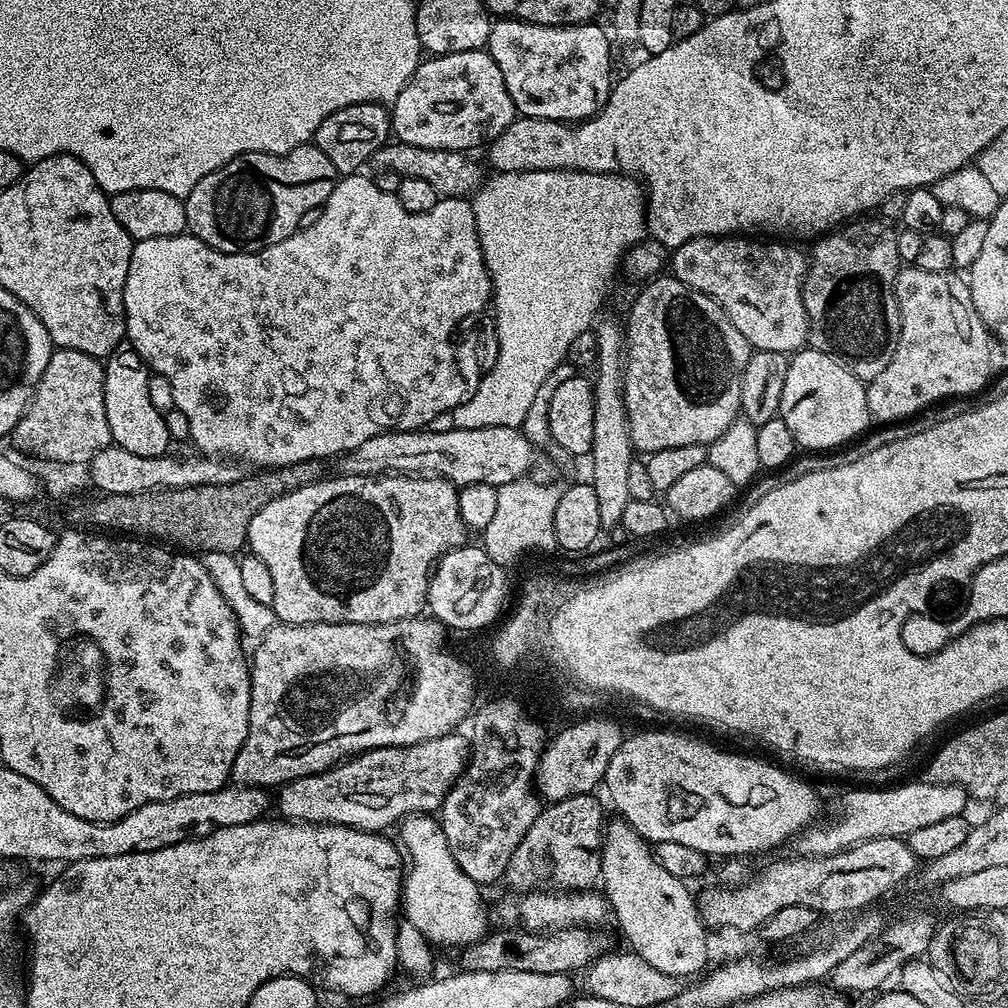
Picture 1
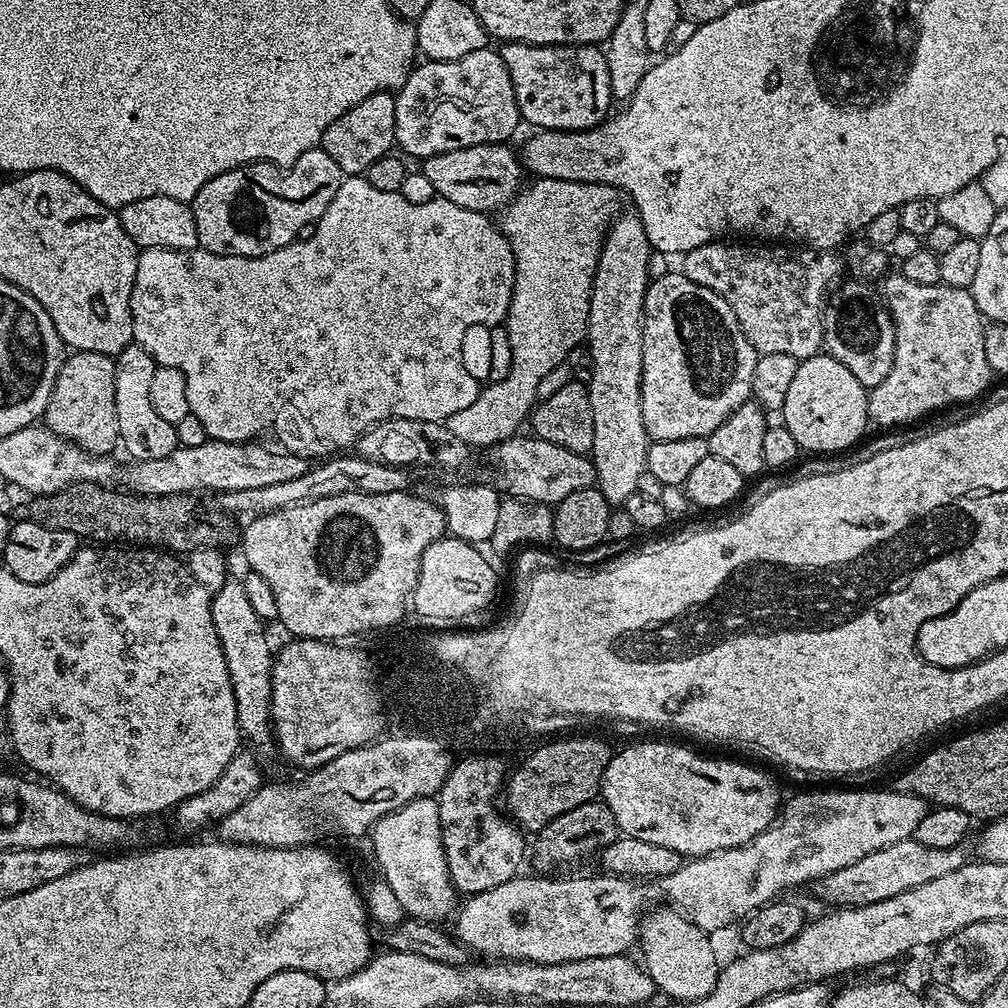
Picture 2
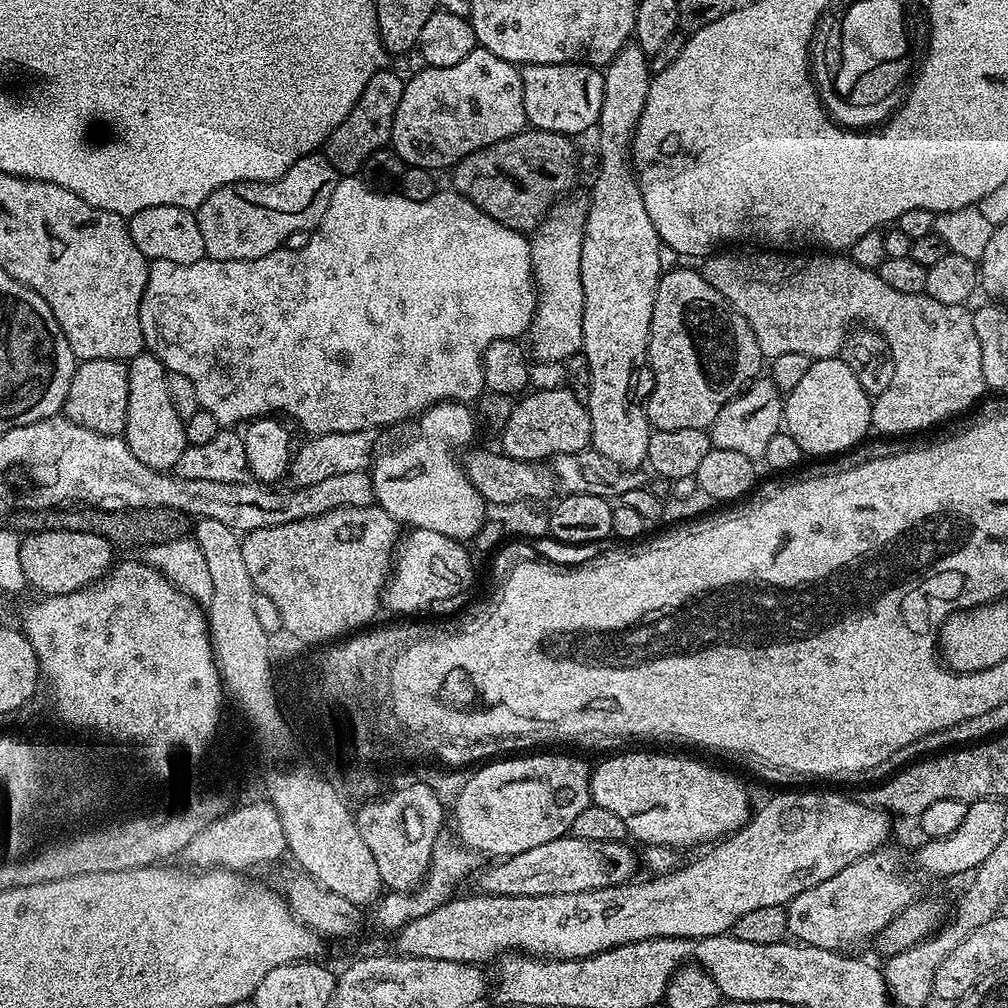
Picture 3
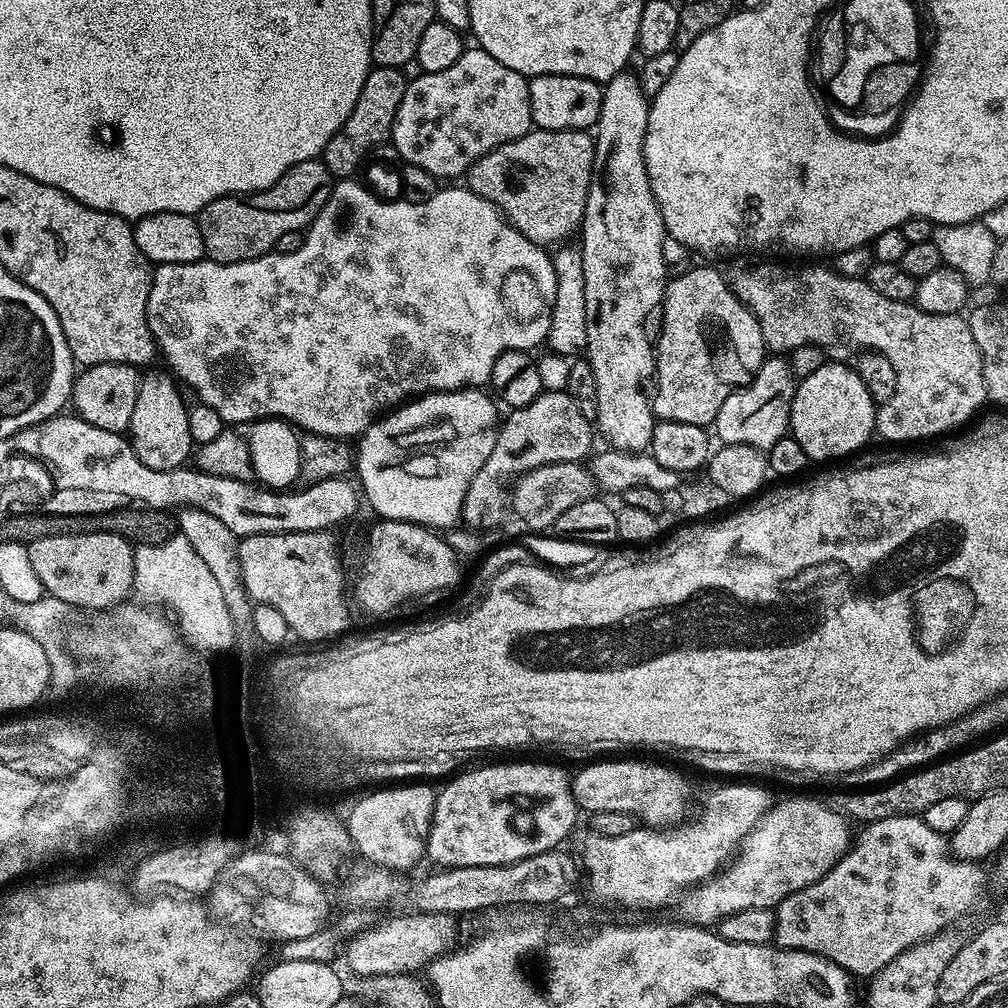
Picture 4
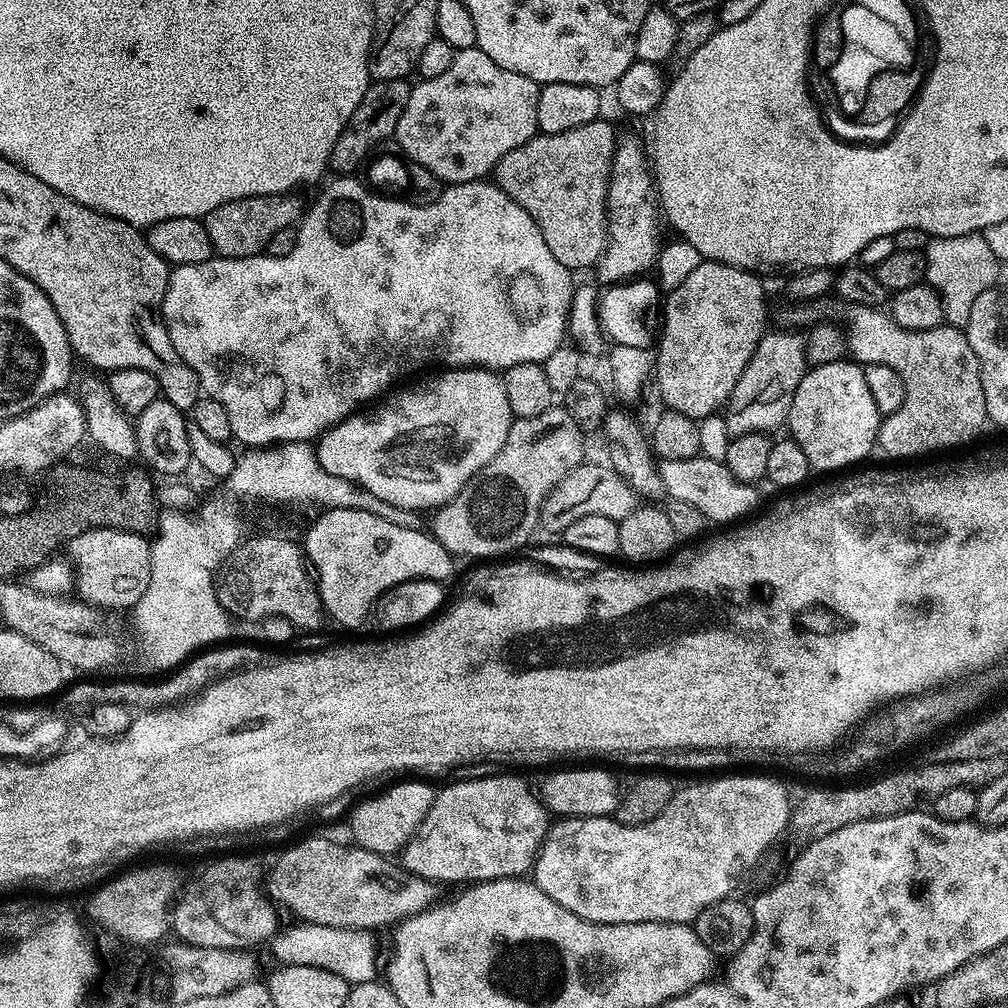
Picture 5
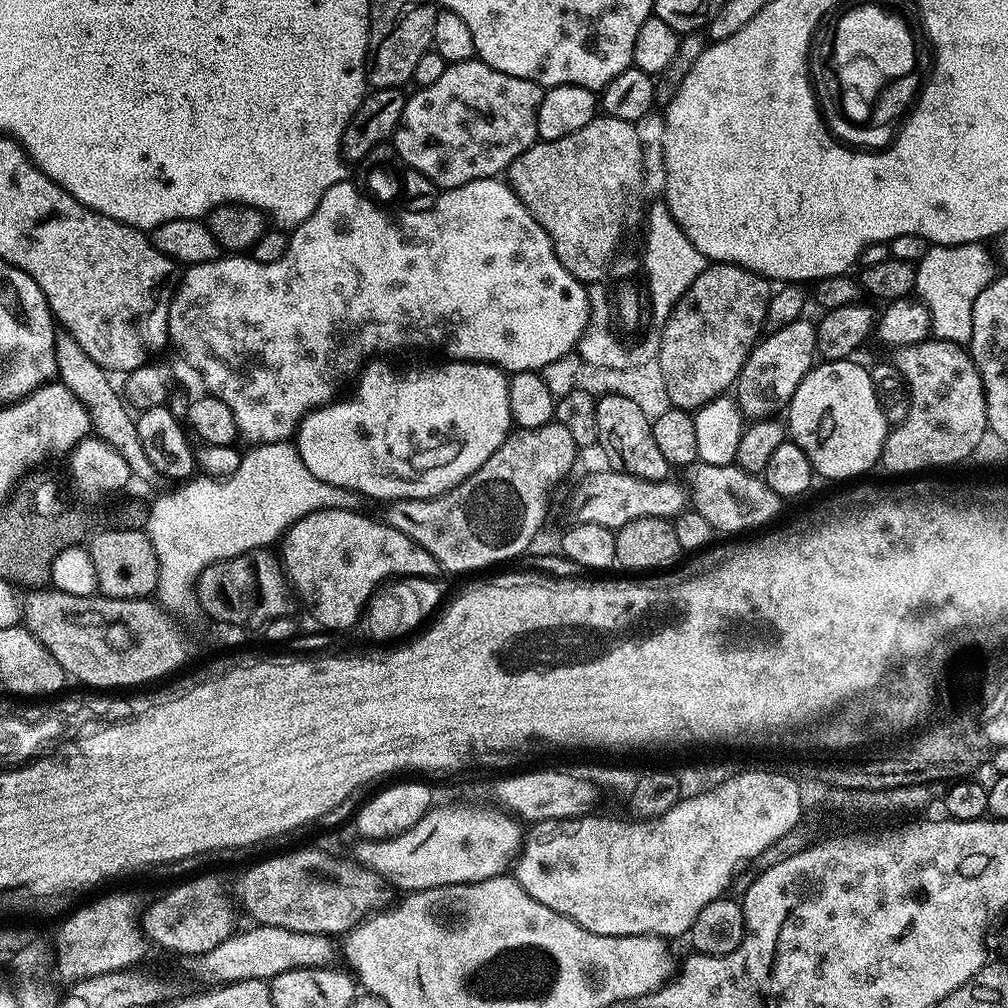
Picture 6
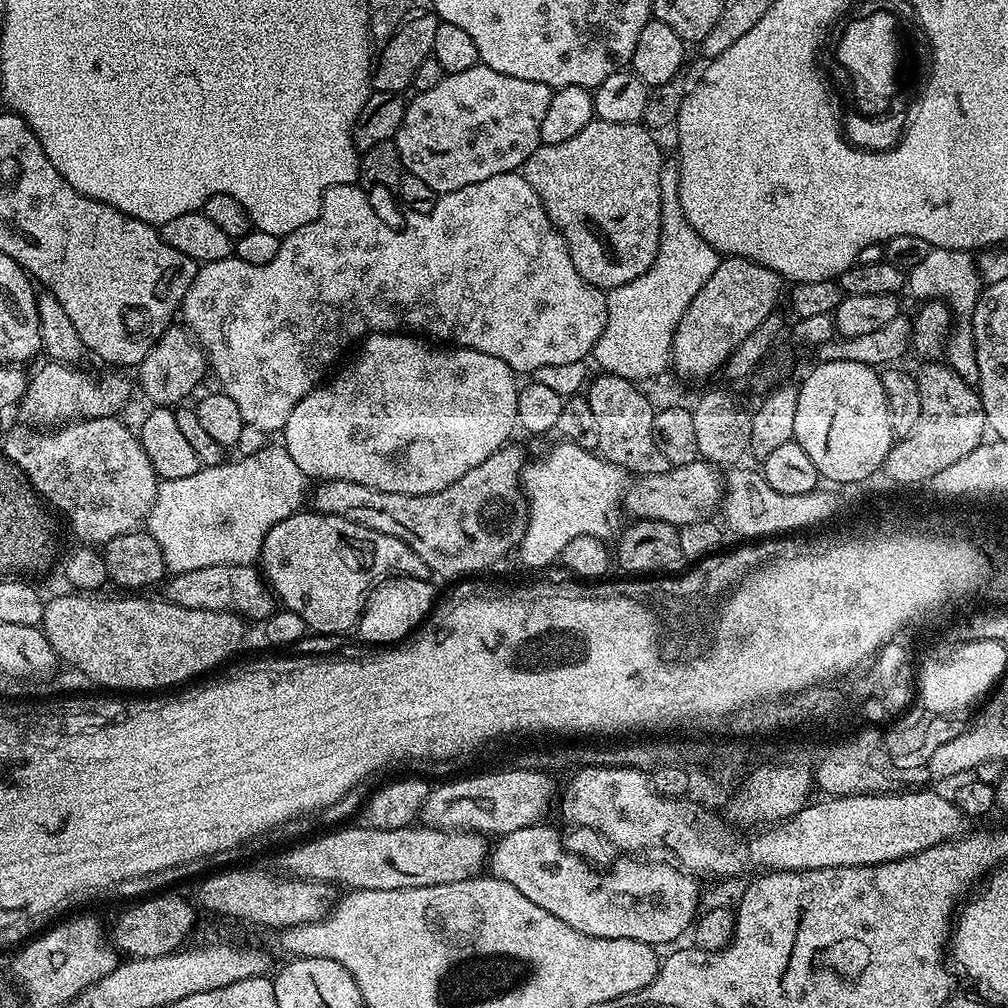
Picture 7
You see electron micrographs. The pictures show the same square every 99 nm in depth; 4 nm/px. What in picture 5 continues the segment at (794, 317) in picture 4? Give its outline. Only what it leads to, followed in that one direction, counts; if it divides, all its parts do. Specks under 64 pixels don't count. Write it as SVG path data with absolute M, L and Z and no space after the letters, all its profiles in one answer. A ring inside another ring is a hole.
M852 306L848 311L846 325L846 352L855 363L881 364L898 370L906 386L906 398L894 414L883 417L880 432L876 436L879 451L888 456L924 456L939 448L956 448L972 440L986 424L986 398L982 394L982 378L978 358L970 346L967 335L959 327L941 326L930 330L906 330L892 320L887 311L880 308Z

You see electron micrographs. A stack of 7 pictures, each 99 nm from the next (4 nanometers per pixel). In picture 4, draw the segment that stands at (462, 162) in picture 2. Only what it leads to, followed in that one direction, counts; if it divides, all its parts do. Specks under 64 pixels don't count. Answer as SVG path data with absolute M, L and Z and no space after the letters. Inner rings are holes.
M579 128L554 130L553 132L533 130L522 138L518 138L514 142L506 142L475 160L466 173L466 184L474 194L478 194L496 205L521 234L530 238L530 242L548 250L551 249L551 244L563 245L565 242L571 241L568 239L572 235L573 239L581 231L586 210L586 198L592 181L595 153L595 139L587 131Z

